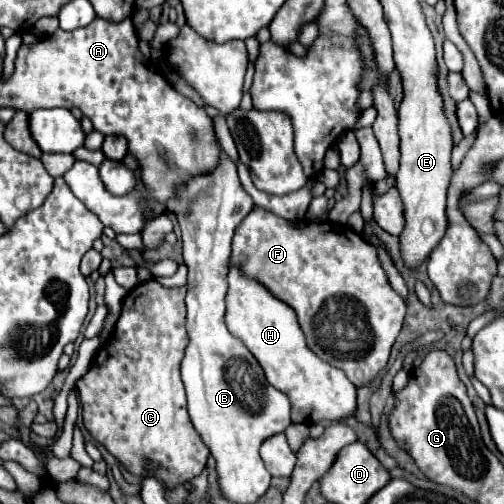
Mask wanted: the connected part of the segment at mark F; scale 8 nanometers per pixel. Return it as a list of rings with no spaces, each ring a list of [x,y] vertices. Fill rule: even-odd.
[[[254,205],[254,209],[246,215],[234,233],[230,263],[240,265],[248,277],[260,281],[278,299],[292,305],[298,315],[300,329],[306,335],[308,347],[320,359],[342,369],[354,385],[370,383],[386,367],[390,349],[404,323],[406,301],[392,289],[388,275],[380,265],[376,247],[366,243],[348,225],[340,225],[328,219],[288,221],[264,207]]]

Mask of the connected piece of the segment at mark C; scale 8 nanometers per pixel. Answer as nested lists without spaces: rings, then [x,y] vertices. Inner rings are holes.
[[[156,279],[140,283],[124,299],[124,309],[116,325],[116,335],[112,345],[100,349],[96,355],[96,365],[76,383],[78,397],[84,407],[84,427],[102,443],[128,471],[142,475],[144,461],[152,459],[160,465],[156,477],[164,481],[166,487],[176,483],[188,483],[196,477],[208,461],[208,447],[196,433],[194,425],[188,421],[188,409],[184,401],[184,383],[180,379],[180,361],[188,345],[186,335],[186,307],[184,307],[186,287],[162,287]]]

